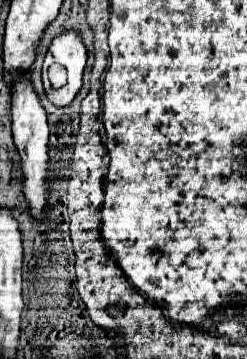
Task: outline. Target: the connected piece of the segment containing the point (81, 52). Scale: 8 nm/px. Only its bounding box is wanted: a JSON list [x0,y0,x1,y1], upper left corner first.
[42,28,86,106]

